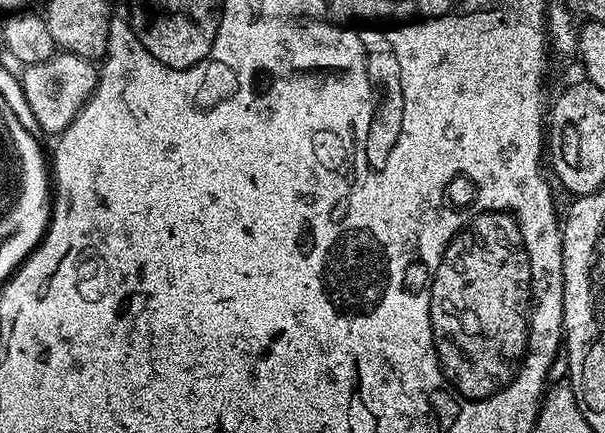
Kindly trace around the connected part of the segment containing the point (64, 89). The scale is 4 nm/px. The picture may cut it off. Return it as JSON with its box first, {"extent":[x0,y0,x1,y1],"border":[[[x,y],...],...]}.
{"extent":[19,50,98,134],"border":[[[63,50],[57,51],[46,62],[27,65],[23,72],[19,77],[21,88],[44,134],[59,134],[67,130],[82,105],[92,97],[98,79],[97,65],[89,57]]]}

